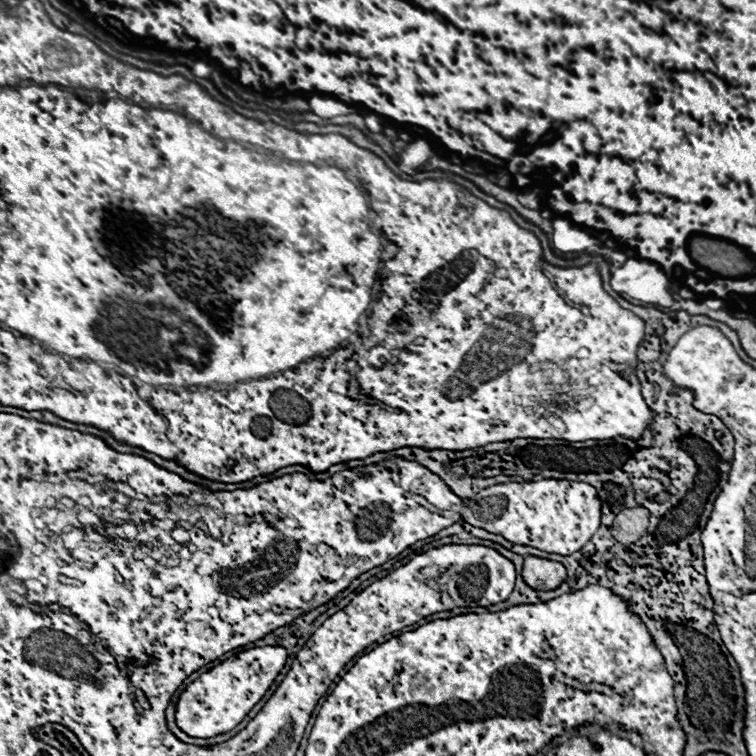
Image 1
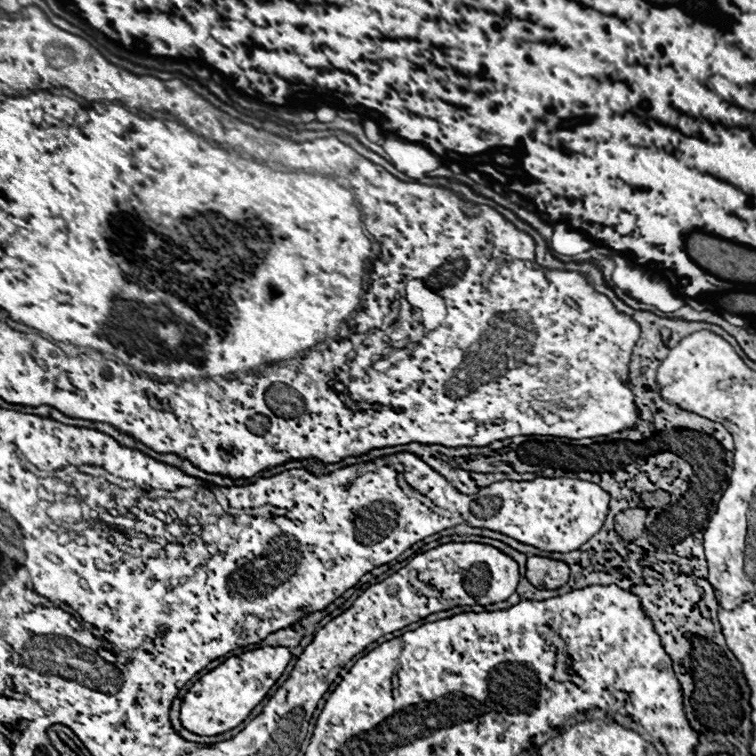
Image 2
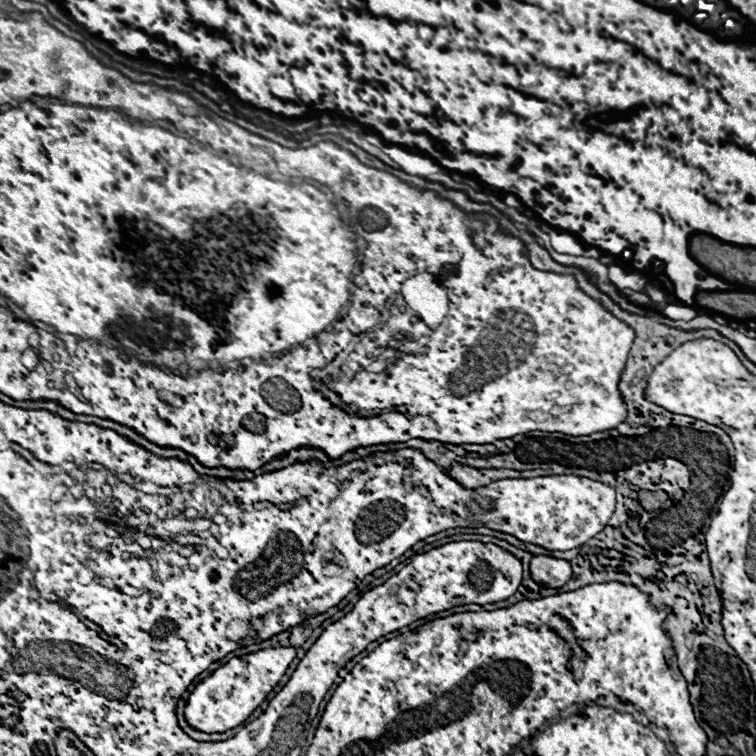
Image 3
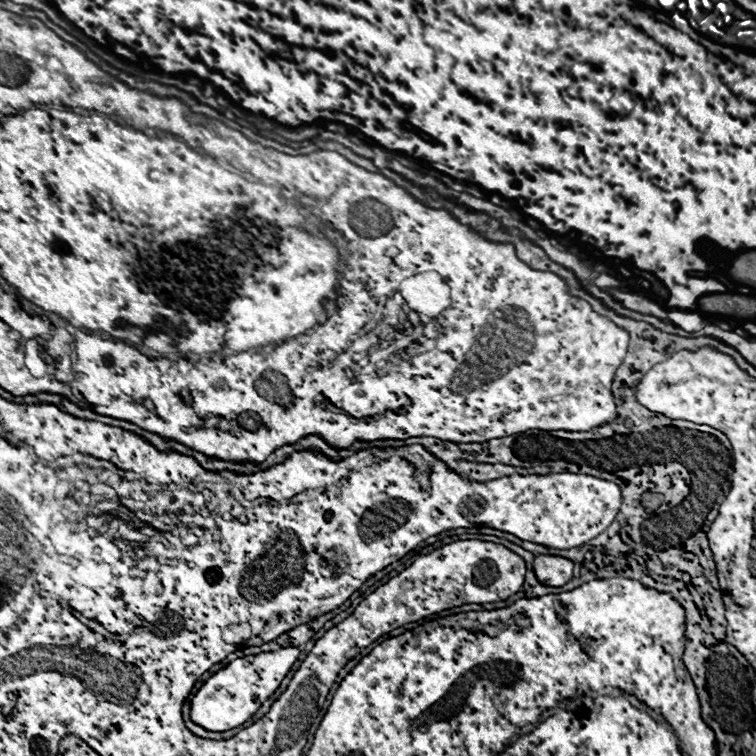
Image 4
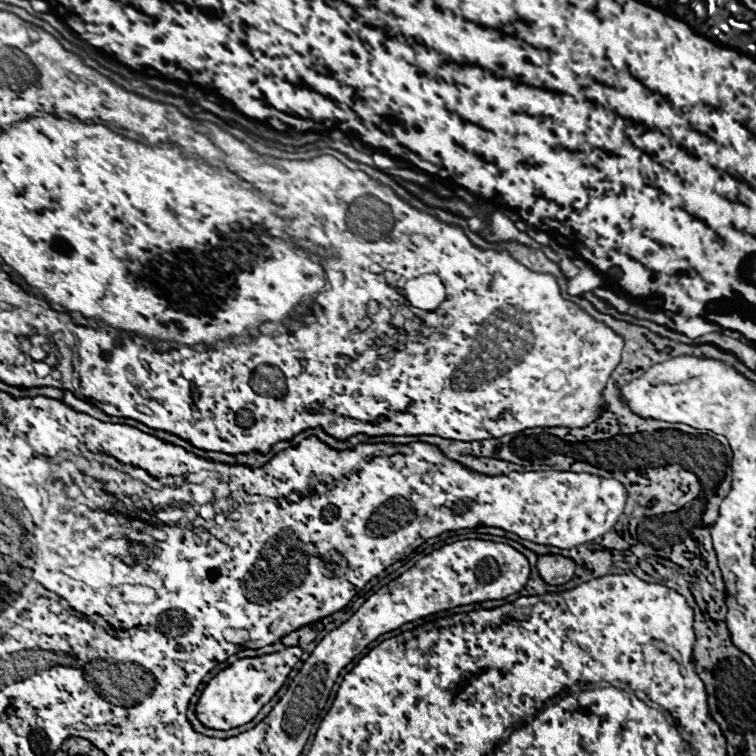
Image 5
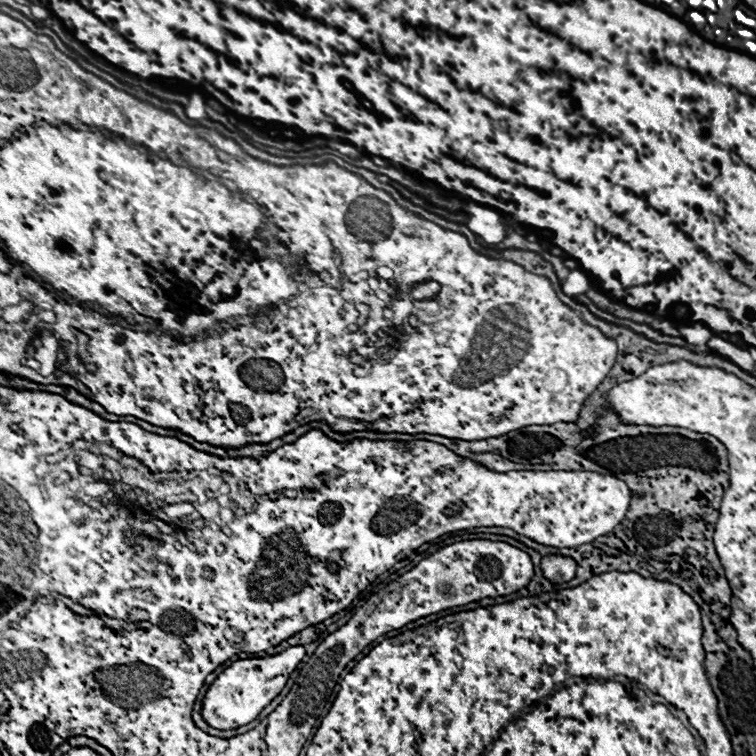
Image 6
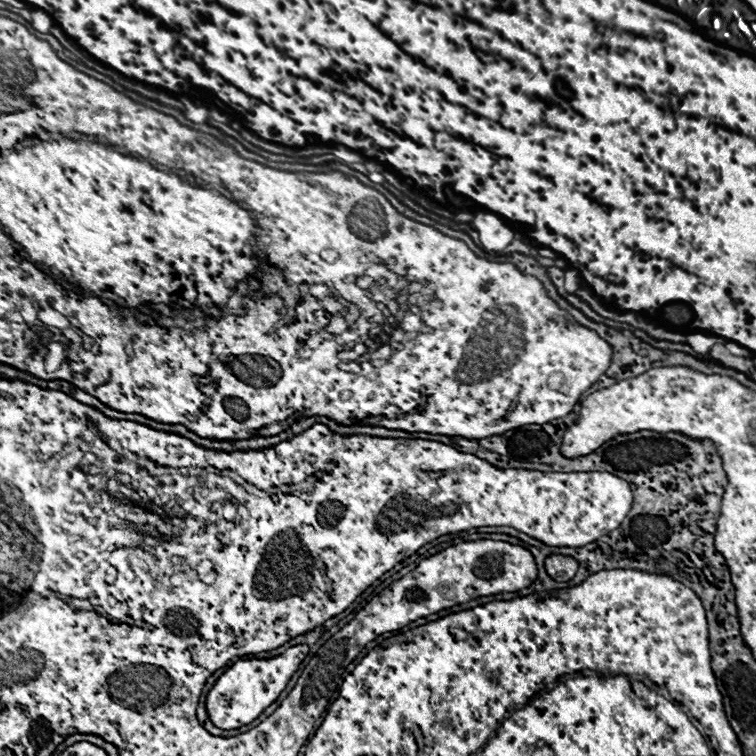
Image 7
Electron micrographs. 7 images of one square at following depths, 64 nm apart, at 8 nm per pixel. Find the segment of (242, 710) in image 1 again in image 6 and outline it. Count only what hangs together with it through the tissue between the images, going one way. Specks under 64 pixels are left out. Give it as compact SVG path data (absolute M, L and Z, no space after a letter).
M290 646L288 650L276 656L236 660L208 688L202 700L204 720L218 730L232 730L238 726L246 726L282 692L290 674L296 670L296 666L302 662L304 656L306 656L304 646Z

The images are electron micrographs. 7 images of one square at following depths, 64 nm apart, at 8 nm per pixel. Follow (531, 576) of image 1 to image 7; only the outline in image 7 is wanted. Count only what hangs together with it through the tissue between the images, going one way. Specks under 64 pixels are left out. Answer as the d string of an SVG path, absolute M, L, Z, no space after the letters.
M560 554L548 556L544 560L544 566L548 576L552 576L556 582L568 582L578 572L578 560L570 556L560 556Z

